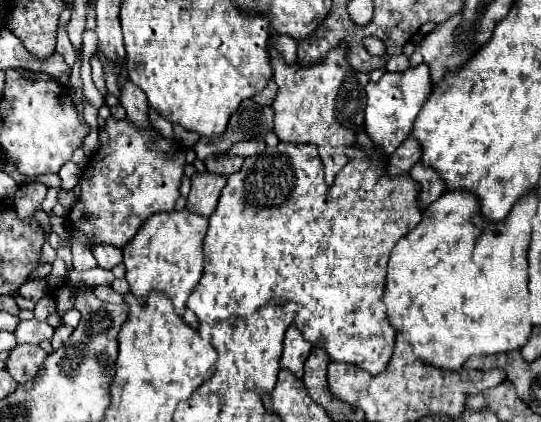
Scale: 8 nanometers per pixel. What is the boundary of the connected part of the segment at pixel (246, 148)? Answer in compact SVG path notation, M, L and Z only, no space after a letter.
M241 141L237 145L233 145L227 153L233 157L233 155L239 155L239 157L249 157L249 155L257 155L259 152L258 141Z

